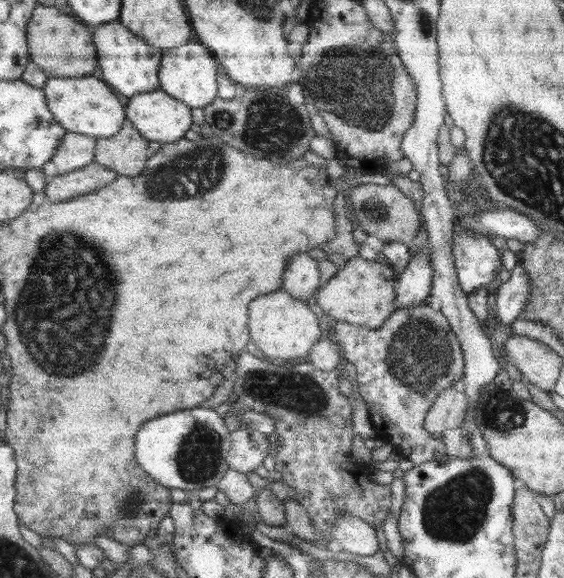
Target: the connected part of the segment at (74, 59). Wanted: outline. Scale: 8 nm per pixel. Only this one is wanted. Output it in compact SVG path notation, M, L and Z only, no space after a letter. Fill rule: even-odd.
M40 6L35 12L29 32L29 42L32 42L32 60L44 68L49 77L70 78L94 75L100 60L94 42L94 32L88 28L88 25L82 24L74 16L68 16L60 8L52 8L52 6Z

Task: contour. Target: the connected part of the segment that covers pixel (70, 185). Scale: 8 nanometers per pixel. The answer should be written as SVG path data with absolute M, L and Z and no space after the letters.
M94 162L83 169L59 177L48 176L48 186L45 190L47 201L64 202L93 193L112 184L119 175L119 171L112 170L101 162Z

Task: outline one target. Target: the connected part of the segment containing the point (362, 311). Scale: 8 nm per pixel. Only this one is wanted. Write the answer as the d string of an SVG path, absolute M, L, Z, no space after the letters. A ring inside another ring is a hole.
M353 258L326 286L318 292L320 307L336 321L379 329L394 314L396 280L390 264L380 264L367 258Z

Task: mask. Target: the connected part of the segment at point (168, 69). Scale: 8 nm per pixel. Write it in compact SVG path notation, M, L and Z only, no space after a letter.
M188 44L178 48L164 49L163 66L161 70L161 88L168 94L175 96L182 102L186 102L192 109L205 110L218 99L218 72L220 64L214 58L214 52L204 44Z

